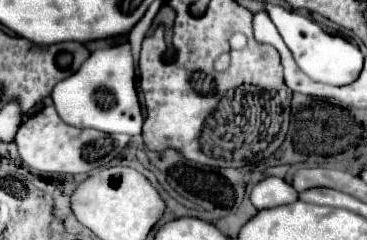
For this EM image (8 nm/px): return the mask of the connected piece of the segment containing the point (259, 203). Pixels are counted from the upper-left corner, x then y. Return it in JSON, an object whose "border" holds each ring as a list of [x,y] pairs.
{"border":[[[265,177],[251,191],[251,203],[257,209],[269,209],[293,201],[297,201],[297,191],[285,179],[279,177]]]}

